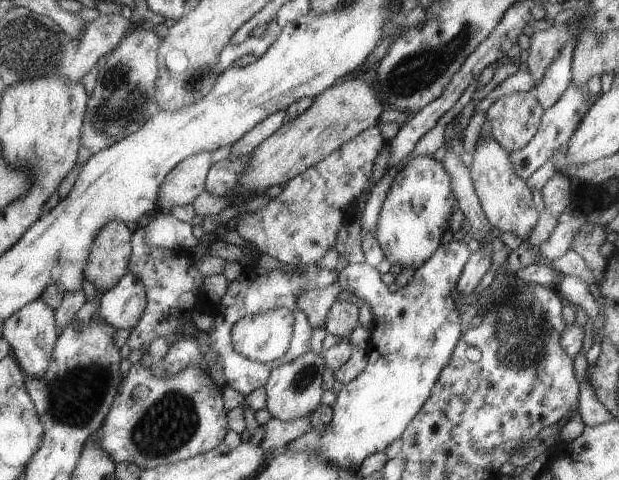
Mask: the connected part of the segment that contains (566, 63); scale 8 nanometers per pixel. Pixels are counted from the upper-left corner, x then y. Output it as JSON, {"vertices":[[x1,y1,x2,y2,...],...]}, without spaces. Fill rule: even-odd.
{"vertices":[[569,37,563,50,561,50,561,54,559,54,559,58,549,66,549,70,545,72,539,86,533,88,533,91,539,94,539,102,542,103,545,111,547,108,551,108,572,84,572,58,576,42,577,39]]}

